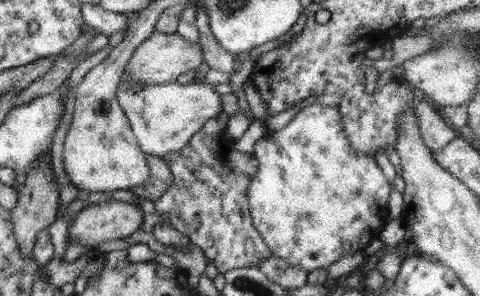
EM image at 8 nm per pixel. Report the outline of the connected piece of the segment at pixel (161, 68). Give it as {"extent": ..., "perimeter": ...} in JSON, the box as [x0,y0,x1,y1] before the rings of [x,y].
{"extent":[120,31,205,88],"perimeter":[[[155,31],[134,50],[122,74],[120,87],[126,88],[128,79],[140,81],[142,86],[176,83],[180,74],[189,70],[196,71],[202,62],[205,60],[199,41],[186,40],[180,33],[166,34]]]}

